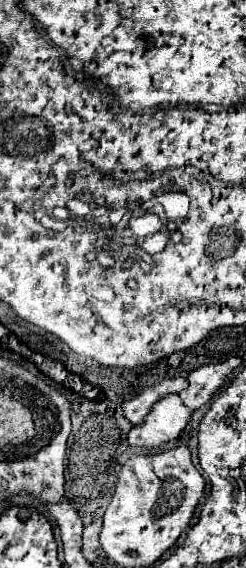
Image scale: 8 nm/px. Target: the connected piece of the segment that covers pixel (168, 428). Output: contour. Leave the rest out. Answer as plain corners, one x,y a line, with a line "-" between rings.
166,395
156,401
150,413
140,425
134,425
128,433
132,447
160,447
170,439
176,439
178,433
188,425
192,411
180,401
178,395

